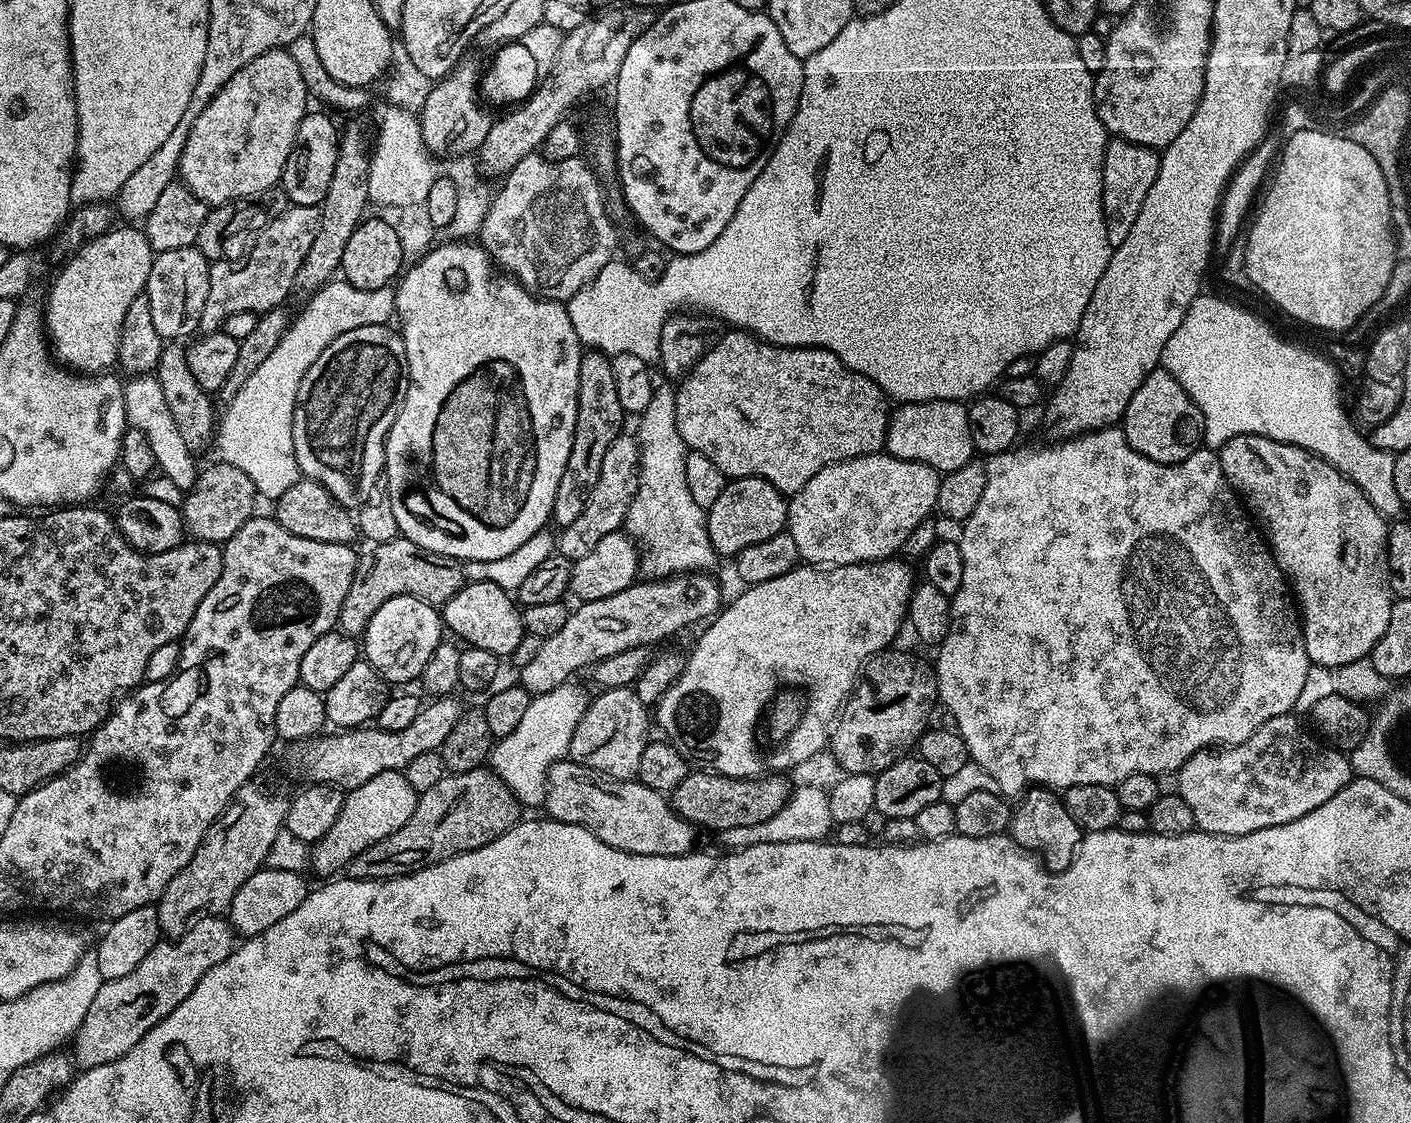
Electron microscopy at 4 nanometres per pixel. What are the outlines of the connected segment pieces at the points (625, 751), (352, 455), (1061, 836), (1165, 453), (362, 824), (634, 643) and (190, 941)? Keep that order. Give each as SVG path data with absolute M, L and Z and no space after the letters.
M635 687L605 688L589 699L586 714L582 714L574 738L570 738L568 756L576 764L591 768L605 778L631 780L638 770L642 750L646 750L650 742L648 720L650 724L649 705L640 701Z
M388 324L358 326L342 338L334 338L322 354L318 354L314 366L306 370L302 386L298 386L298 398L292 425L294 426L294 458L298 458L301 477L318 482L330 490L330 494L345 508L355 509L370 494L370 486L381 479L384 470L384 443L390 426L400 413L404 395L408 389L408 363L404 338L395 327Z
M1032 786L1023 793L1020 805L1012 808L1010 835L1025 852L1035 854L1041 865L1055 874L1064 872L1072 864L1076 849L1080 847L1082 829L1070 814L1063 799L1053 789Z
M1153 367L1142 386L1134 390L1134 398L1122 414L1126 442L1146 458L1159 464L1177 464L1194 454L1204 443L1203 414L1189 394L1167 369Z
M403 771L383 772L370 778L370 782L362 782L362 786L351 789L345 795L344 805L338 814L338 822L334 822L334 826L330 826L328 833L311 849L312 860L316 863L317 870L332 872L328 874L339 873L336 871L339 868L340 871L347 869L350 861L358 854L362 854L362 850L366 850L366 846L374 846L374 842L382 842L382 838L394 834L394 830L398 830L398 826L402 826L410 819L410 814L414 814L417 795L414 786L410 786L410 782L406 782Z
M682 572L679 576L663 578L648 578L643 582L632 584L618 594L610 594L610 598L585 600L579 606L573 607L566 618L566 626L558 630L558 634L550 634L535 646L536 653L520 668L518 683L521 688L533 694L549 692L573 679L572 672L587 670L602 658L610 658L610 654L622 654L622 650L631 648L648 648L699 620L707 621L721 611L720 588L716 580L708 572Z
M223 915L201 916L188 928L186 934L161 939L160 943L122 978L105 980L100 985L86 1018L70 1044L70 1055L77 1069L83 1070L114 1062L126 1054L162 1018L190 998L190 990L218 962L226 958L236 947L238 937Z

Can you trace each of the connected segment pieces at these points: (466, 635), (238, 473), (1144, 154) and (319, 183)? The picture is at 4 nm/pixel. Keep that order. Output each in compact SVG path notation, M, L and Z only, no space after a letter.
M494 582L465 583L454 598L442 605L442 623L449 633L457 636L457 641L465 640L465 645L490 650L490 654L501 658L518 651L520 643L526 640L524 618L513 593L502 586L494 586Z
M215 462L196 477L196 484L186 493L182 505L184 531L193 540L220 544L229 540L257 511L258 493L254 482L238 466Z
M1109 139L1102 166L1102 198L1106 234L1113 246L1126 242L1126 234L1130 234L1130 226L1134 226L1138 210L1142 210L1146 202L1146 194L1150 194L1154 178L1158 178L1160 157L1157 149L1138 146L1129 140Z
M324 110L309 111L302 118L296 135L296 145L292 147L290 158L286 158L286 166L282 170L279 187L288 196L289 205L310 206L315 208L326 198L326 190L330 190L330 177L334 174L334 162L340 157L338 143L338 127L327 116Z

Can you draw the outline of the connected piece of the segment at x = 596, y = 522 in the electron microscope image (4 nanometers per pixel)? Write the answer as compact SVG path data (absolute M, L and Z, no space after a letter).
M621 434L614 438L614 442L610 442L606 458L602 458L602 474L598 474L598 483L595 484L594 490L590 490L586 510L582 510L582 514L559 533L559 555L575 562L578 558L590 554L590 550L594 550L594 546L598 546L598 542L602 542L606 534L621 531L638 485L640 485L640 444L636 441L635 435Z

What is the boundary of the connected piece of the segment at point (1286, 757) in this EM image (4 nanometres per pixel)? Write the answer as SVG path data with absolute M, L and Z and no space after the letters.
M1289 714L1270 718L1270 722L1262 722L1262 726L1246 738L1246 742L1224 746L1219 750L1195 752L1181 766L1176 773L1178 794L1194 812L1194 822L1199 831L1215 836L1241 836L1254 834L1254 830L1266 830L1270 826L1282 826L1302 818L1302 814L1310 814L1310 810L1318 810L1322 802L1330 802L1338 790L1353 780L1351 759L1340 749L1321 742L1311 731L1308 733L1294 717Z

